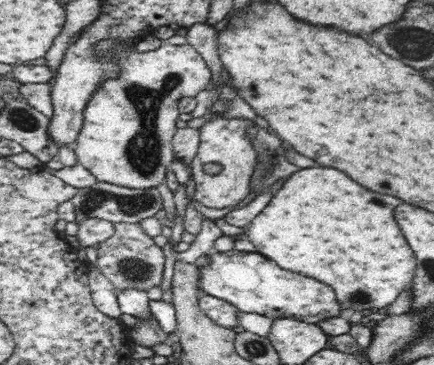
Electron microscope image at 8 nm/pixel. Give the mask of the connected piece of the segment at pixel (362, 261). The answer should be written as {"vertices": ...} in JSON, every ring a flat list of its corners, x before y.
{"vertices":[[312,167,312,169,302,169,297,171,284,183,284,187,274,193,268,205,259,213,246,227,246,237,253,243,256,253,274,261,278,267,302,274,304,277,315,279,318,283,324,283,326,286,334,290,336,301,340,304,340,311,350,309,350,311,366,311,366,309,377,309,388,307,394,303,400,293,407,290,414,273,416,271,416,258,414,251,410,249,408,242,404,239,404,234,398,229,398,223,394,221,394,209,396,205,400,205,400,201,396,197,388,197,388,195,378,195,372,191,366,191,364,187,360,187,358,183,354,183,346,173,336,171,332,167]]}

